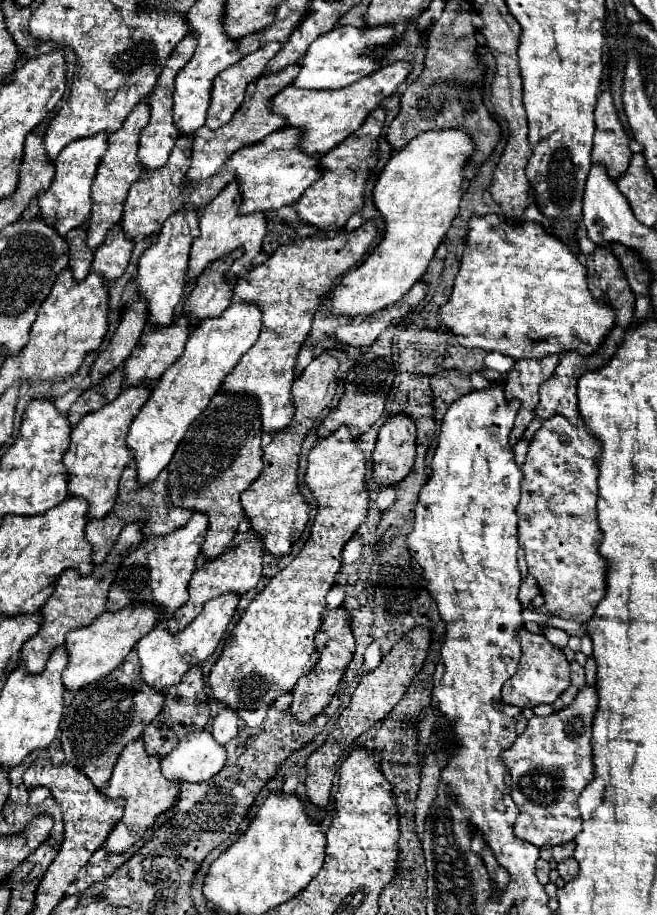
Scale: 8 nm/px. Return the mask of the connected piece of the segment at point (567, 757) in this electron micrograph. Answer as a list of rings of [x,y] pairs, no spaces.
[[[585,684],[575,700],[551,716],[533,716],[501,762],[511,774],[511,798],[519,808],[515,836],[537,848],[553,848],[573,840],[583,824],[577,798],[593,780],[591,726],[597,708],[597,688]]]

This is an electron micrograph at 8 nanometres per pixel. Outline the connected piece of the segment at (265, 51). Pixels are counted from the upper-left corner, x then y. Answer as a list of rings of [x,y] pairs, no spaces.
[[[269,42],[265,48],[259,48],[257,52],[243,56],[235,66],[229,66],[227,70],[217,74],[213,82],[211,104],[207,110],[207,128],[217,130],[219,126],[231,120],[233,112],[243,102],[247,84],[265,72],[267,62],[279,52],[281,46],[281,42]]]

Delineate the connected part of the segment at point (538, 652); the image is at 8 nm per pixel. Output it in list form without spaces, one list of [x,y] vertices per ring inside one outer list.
[[[521,628],[517,632],[519,644],[521,644],[521,660],[517,666],[517,672],[503,684],[503,702],[517,706],[517,708],[533,708],[537,704],[553,704],[563,690],[571,686],[569,682],[569,662],[565,654],[543,636],[533,634],[527,628]]]

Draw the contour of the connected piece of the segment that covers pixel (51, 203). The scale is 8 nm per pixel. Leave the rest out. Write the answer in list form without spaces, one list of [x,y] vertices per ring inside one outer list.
[[[97,134],[91,138],[81,138],[65,146],[55,160],[55,176],[47,192],[39,194],[39,220],[47,226],[55,228],[59,236],[65,236],[69,230],[83,226],[91,212],[91,182],[95,178],[95,170],[107,150],[107,136]]]

